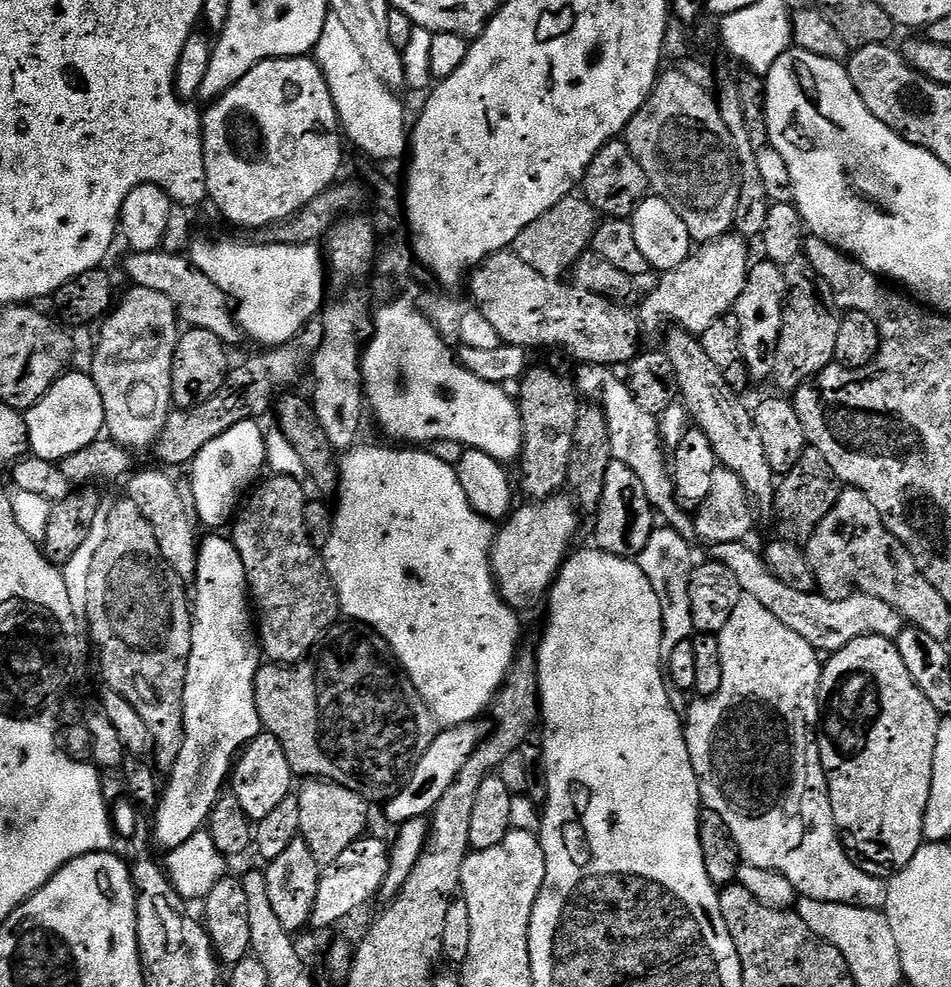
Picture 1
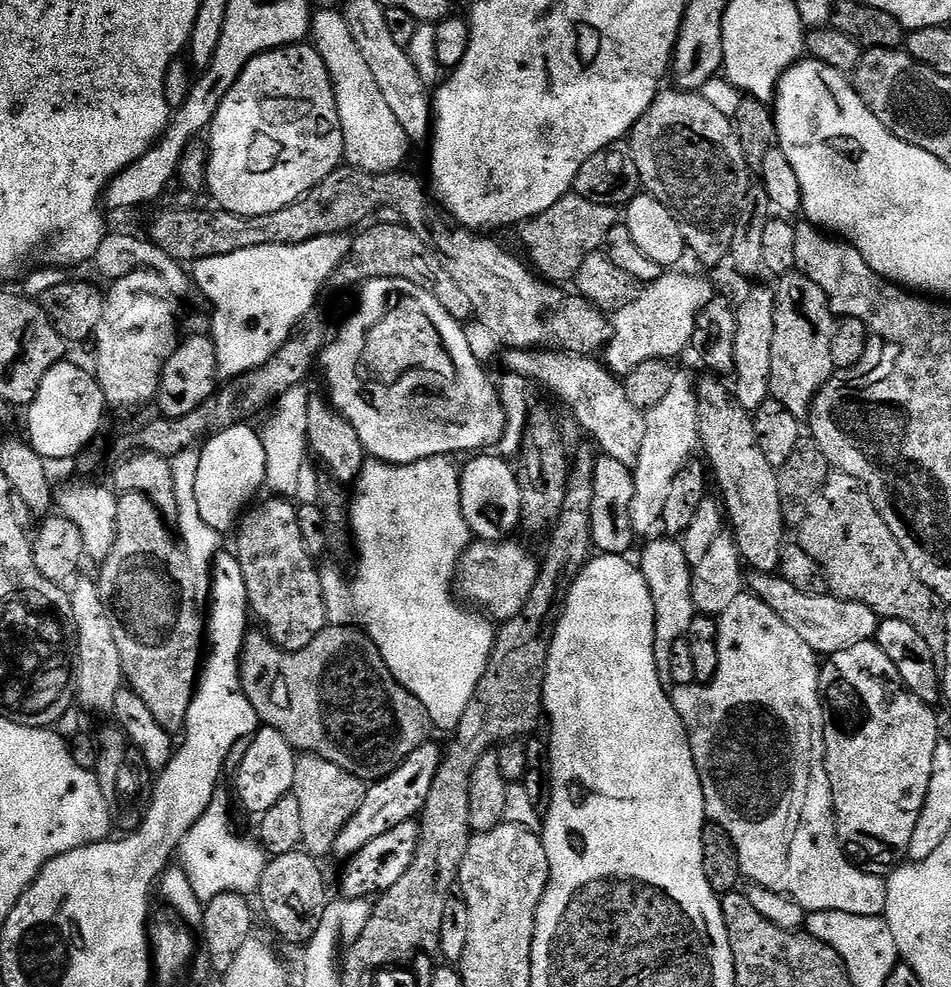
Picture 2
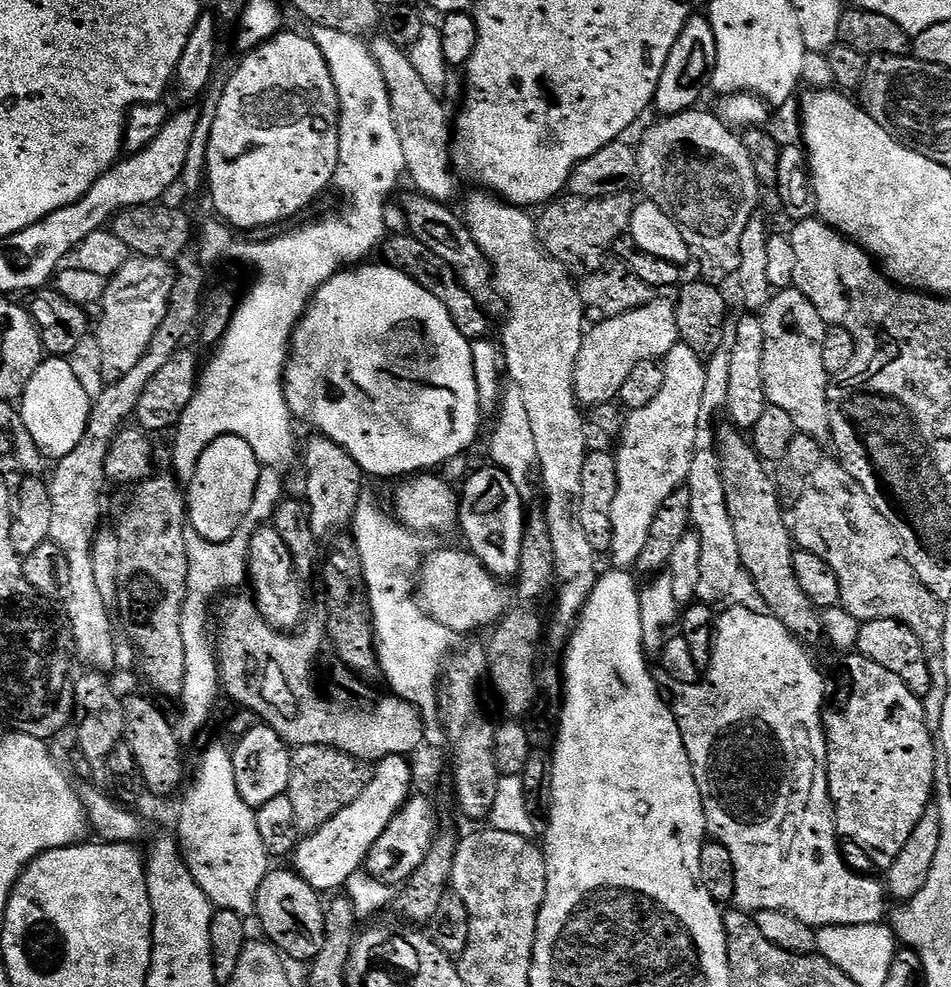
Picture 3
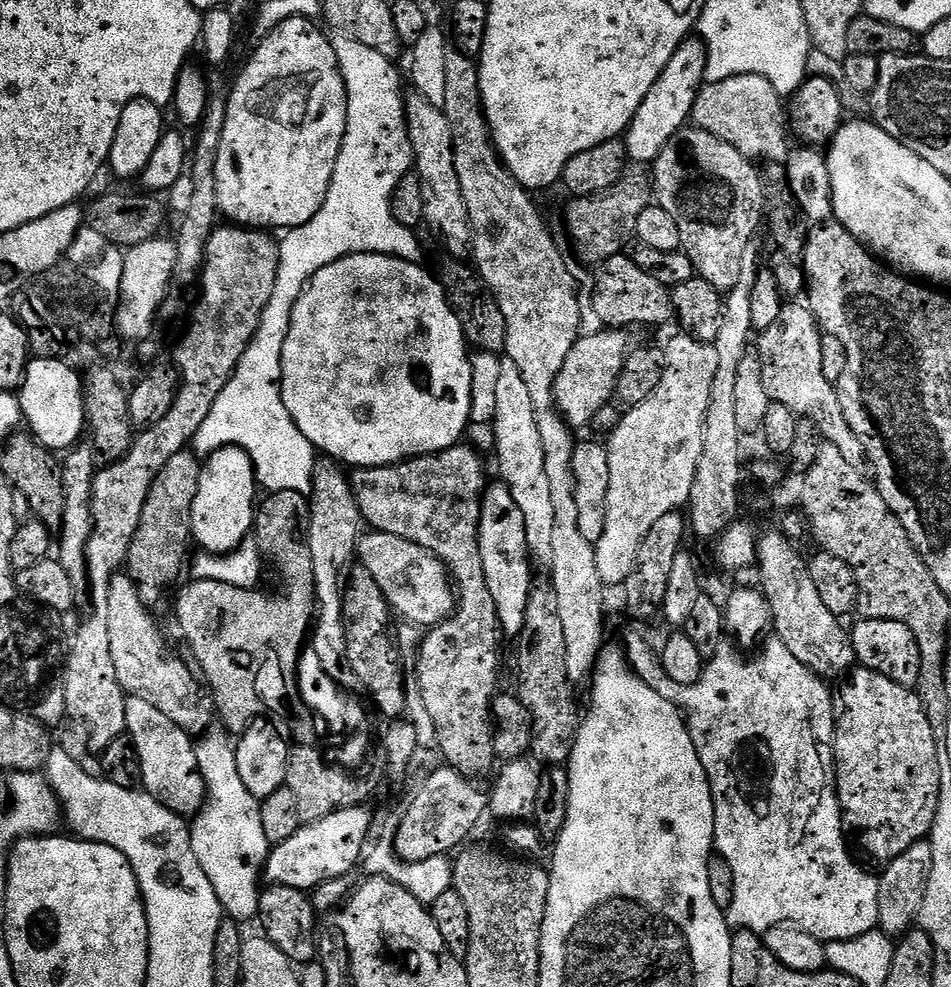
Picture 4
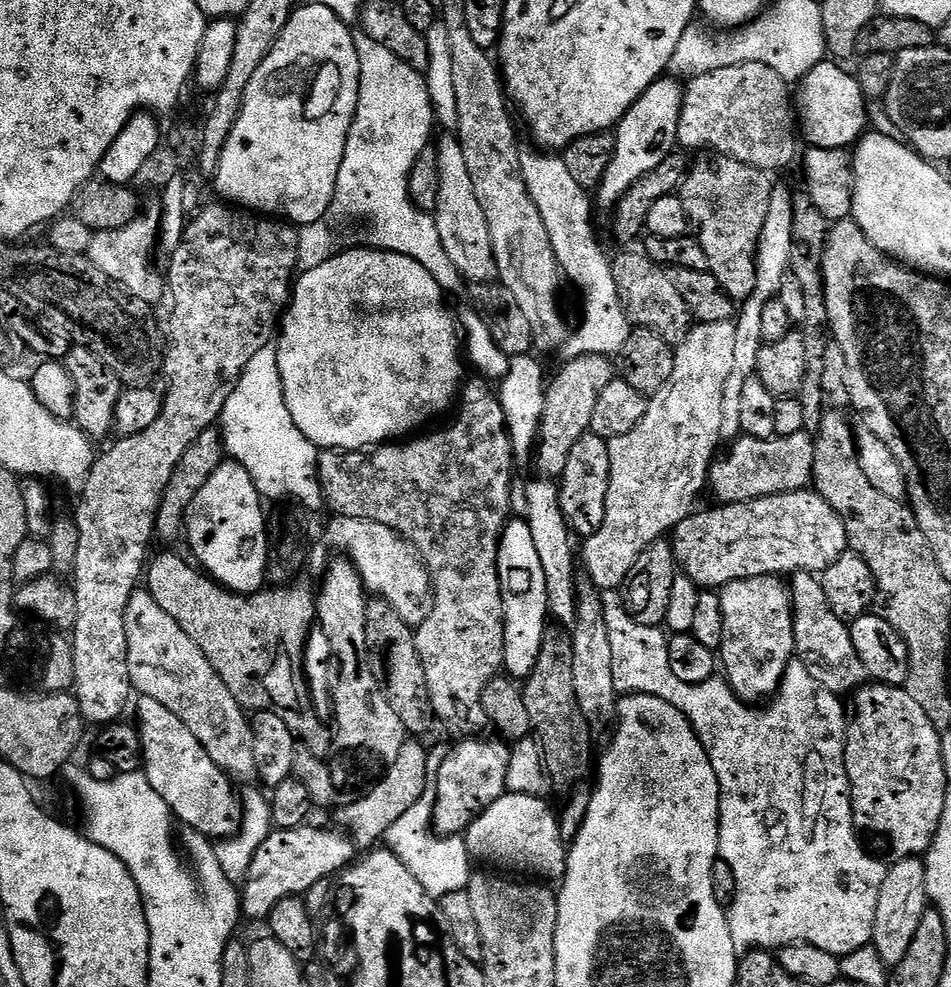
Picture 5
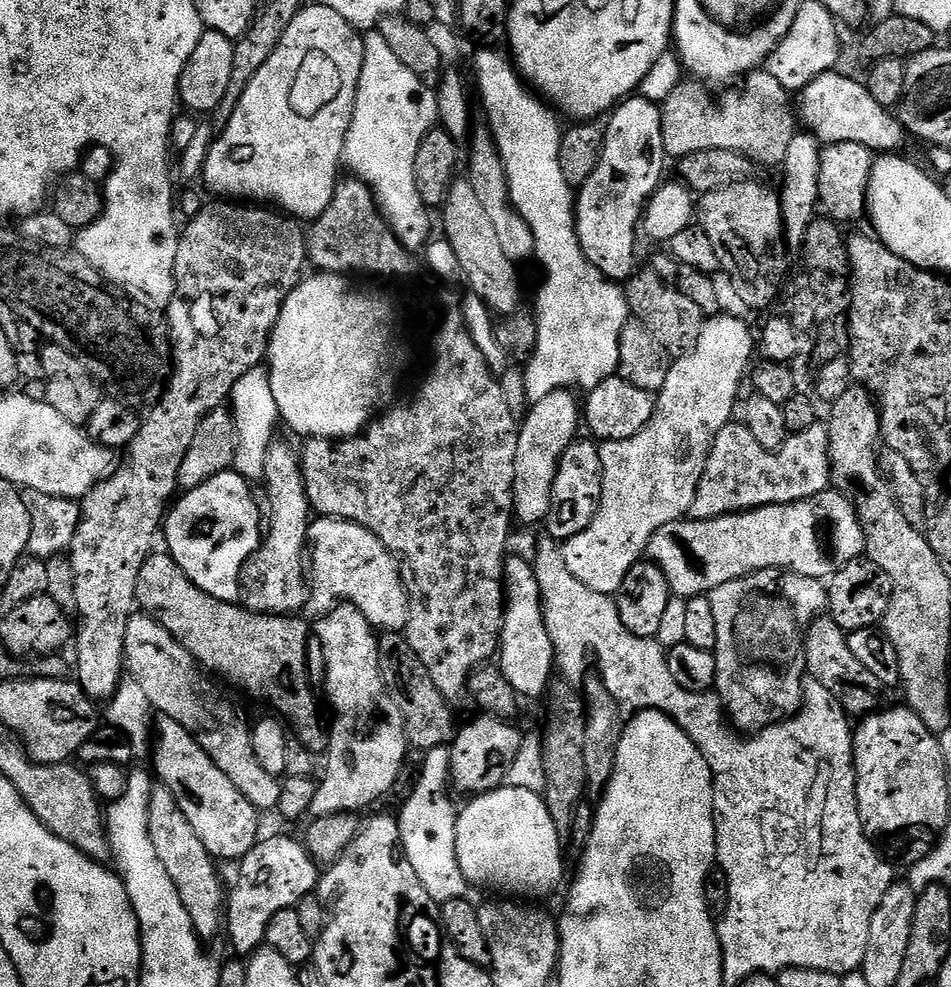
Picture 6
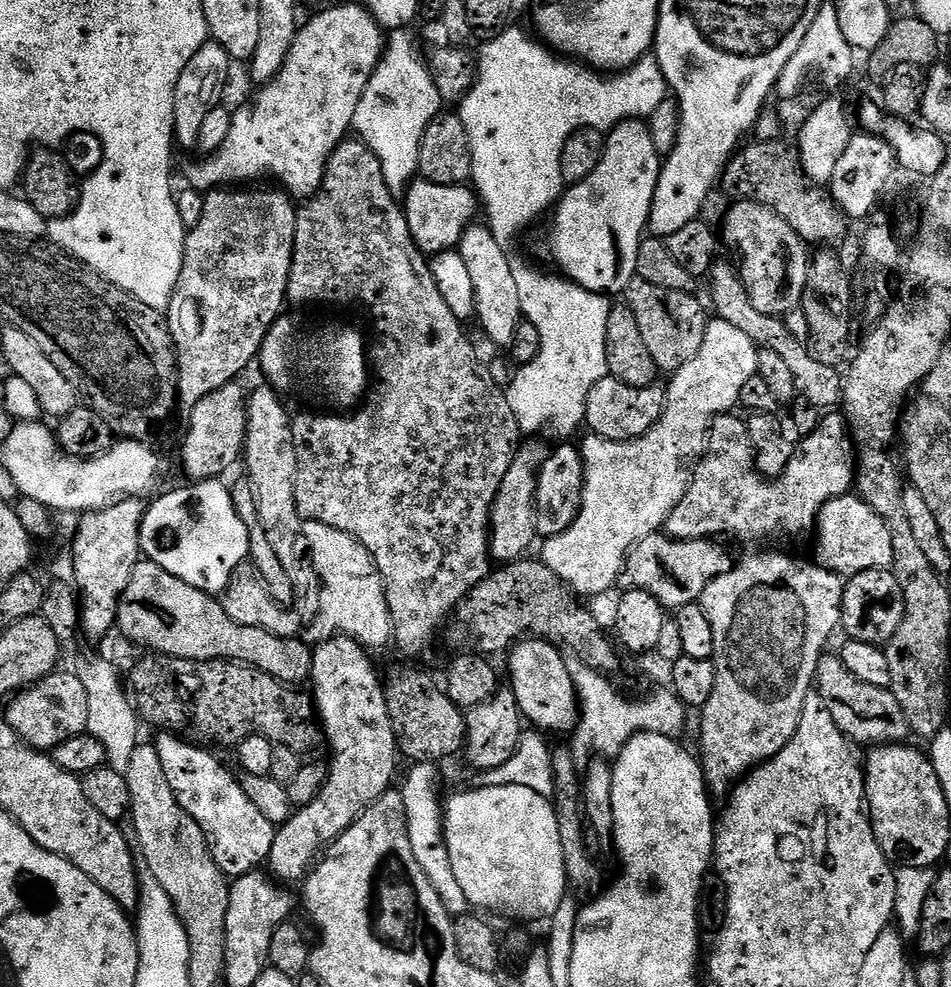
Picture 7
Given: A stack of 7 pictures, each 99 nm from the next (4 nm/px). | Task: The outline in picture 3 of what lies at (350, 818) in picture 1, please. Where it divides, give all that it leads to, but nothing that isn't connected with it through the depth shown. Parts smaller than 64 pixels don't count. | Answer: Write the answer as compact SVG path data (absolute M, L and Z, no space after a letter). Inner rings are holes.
M296 746L291 749L292 765L287 796L294 806L294 822L298 822L301 834L317 832L323 824L330 822L338 810L342 810L372 781L371 763L354 758L330 746Z

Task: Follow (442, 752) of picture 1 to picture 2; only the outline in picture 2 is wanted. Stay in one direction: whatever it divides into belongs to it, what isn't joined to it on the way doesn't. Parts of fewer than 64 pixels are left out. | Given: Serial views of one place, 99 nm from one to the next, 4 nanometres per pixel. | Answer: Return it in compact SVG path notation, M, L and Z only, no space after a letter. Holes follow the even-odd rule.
M429 742L414 750L414 754L410 754L410 758L403 760L388 776L375 781L365 791L358 810L348 819L346 826L342 826L332 846L331 855L337 856L340 862L347 862L358 850L362 850L362 846L366 846L366 842L374 842L374 838L386 834L386 830L394 830L394 826L402 826L402 822L416 820L424 809L426 794L430 794L441 755L441 745Z

